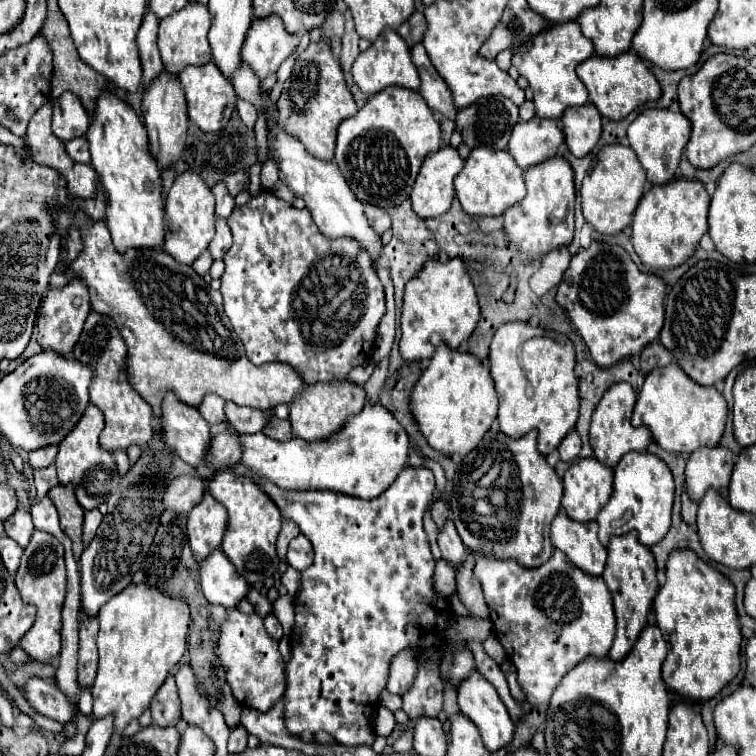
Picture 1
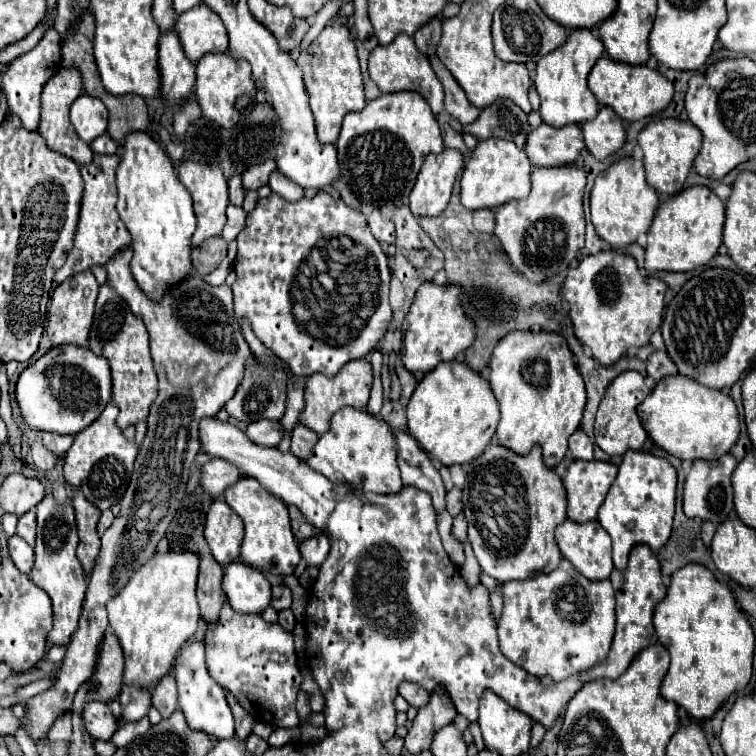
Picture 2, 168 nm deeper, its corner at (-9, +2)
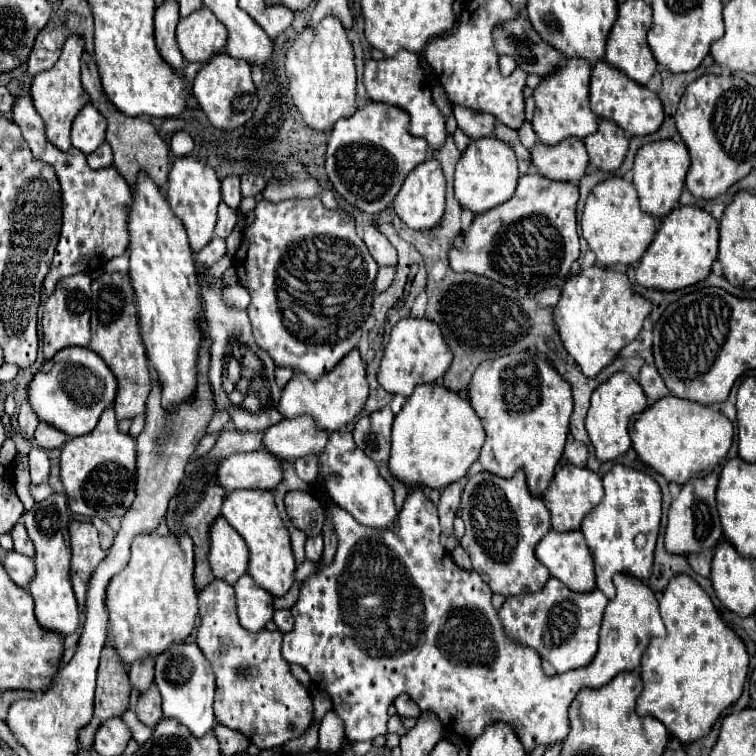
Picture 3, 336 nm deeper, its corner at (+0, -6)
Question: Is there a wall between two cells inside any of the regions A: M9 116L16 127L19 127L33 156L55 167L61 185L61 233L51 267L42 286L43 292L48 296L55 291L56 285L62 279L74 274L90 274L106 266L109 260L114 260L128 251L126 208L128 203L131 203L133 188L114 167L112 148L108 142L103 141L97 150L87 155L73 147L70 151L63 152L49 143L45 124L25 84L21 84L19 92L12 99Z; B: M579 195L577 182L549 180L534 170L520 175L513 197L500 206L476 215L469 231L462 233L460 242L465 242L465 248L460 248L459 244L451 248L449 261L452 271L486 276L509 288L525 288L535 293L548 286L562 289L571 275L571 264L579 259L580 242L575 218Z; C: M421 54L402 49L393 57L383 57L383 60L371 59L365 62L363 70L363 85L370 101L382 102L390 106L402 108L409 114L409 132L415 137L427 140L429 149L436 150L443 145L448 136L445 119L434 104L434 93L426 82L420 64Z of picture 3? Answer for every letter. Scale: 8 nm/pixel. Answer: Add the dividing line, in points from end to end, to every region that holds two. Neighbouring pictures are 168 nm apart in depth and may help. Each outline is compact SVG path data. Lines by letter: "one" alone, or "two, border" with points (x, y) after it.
A: two, border (86, 155), (86, 161), (94, 169), (112, 165)
B: one
C: one

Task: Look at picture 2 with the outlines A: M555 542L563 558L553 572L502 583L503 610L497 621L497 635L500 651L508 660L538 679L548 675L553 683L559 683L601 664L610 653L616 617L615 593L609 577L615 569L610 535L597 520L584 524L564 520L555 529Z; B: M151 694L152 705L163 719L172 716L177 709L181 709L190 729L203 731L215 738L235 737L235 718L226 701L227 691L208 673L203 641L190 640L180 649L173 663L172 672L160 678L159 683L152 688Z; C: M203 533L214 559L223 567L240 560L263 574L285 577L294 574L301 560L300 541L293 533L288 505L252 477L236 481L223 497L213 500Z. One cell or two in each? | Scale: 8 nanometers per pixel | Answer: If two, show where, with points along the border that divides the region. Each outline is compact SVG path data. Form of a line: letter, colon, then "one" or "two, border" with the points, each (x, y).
A: two, border (563, 558), (565, 557), (589, 579), (608, 579)
B: two, border (172, 672), (176, 690), (179, 708)
C: two, border (223, 497), (224, 502), (240, 519), (243, 526), (244, 534), (240, 542), (240, 559)

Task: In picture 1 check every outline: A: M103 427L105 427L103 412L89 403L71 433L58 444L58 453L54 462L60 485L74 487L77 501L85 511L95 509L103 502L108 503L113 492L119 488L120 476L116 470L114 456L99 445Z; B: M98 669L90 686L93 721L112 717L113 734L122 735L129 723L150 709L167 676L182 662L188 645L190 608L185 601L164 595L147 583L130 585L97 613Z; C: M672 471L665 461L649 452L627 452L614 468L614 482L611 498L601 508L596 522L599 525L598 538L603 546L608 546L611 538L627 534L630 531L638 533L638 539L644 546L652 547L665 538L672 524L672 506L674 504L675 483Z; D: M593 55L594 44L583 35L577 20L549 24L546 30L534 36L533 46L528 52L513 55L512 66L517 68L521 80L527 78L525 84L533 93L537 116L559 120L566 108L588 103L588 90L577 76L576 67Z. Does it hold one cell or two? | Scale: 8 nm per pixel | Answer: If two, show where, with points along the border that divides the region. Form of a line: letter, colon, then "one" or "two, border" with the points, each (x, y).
A: one
B: one
C: one
D: one

